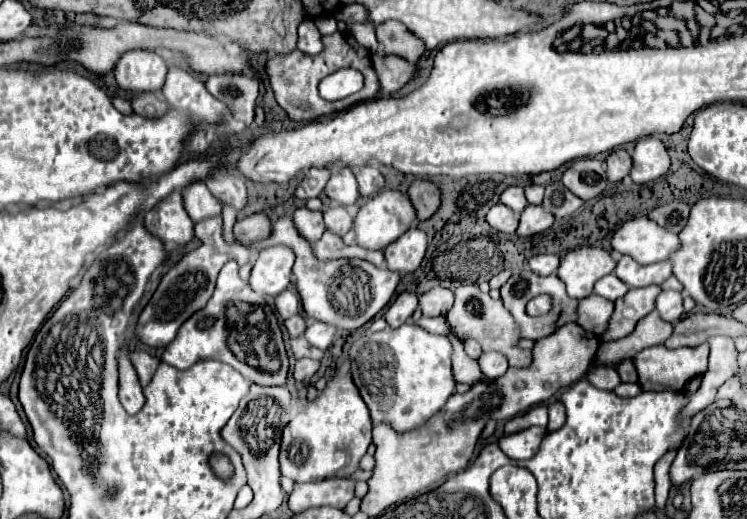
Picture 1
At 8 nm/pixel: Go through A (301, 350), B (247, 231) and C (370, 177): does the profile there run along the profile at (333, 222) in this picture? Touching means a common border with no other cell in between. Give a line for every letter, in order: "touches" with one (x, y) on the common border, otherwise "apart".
A: apart
B: apart
C: apart

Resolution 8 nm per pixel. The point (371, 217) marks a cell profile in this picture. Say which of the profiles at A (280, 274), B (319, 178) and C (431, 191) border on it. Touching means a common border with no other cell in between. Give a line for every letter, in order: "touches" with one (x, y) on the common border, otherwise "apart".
A: apart
B: apart
C: touches (412, 206)

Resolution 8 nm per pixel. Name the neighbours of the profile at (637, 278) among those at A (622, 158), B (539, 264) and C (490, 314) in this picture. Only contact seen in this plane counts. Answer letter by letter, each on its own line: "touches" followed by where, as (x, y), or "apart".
A: apart
B: apart
C: apart

